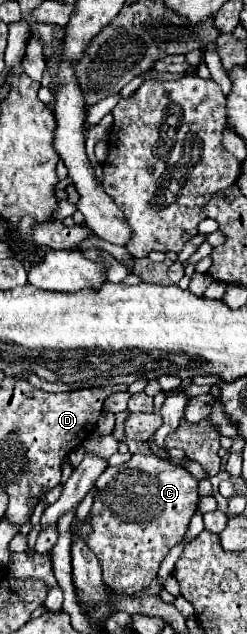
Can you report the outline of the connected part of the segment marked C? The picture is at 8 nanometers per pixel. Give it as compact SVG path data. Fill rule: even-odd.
M134 454L124 466L108 466L96 480L94 504L90 510L92 534L88 536L88 548L96 554L104 584L118 594L138 594L150 586L156 578L160 562L166 558L172 546L176 546L190 524L192 514L198 508L198 482L184 468L160 460L156 454Z

